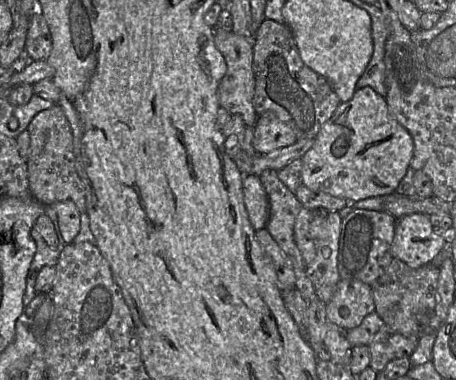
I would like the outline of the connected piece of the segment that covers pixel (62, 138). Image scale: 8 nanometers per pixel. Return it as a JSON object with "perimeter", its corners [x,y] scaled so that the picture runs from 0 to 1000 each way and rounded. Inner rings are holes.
{"perimeter":[[[127,274],[88,292],[61,337],[66,392],[59,418],[68,518],[96,542],[136,529],[160,529],[175,563],[189,561],[189,503],[167,450],[160,355],[151,321]]]}

